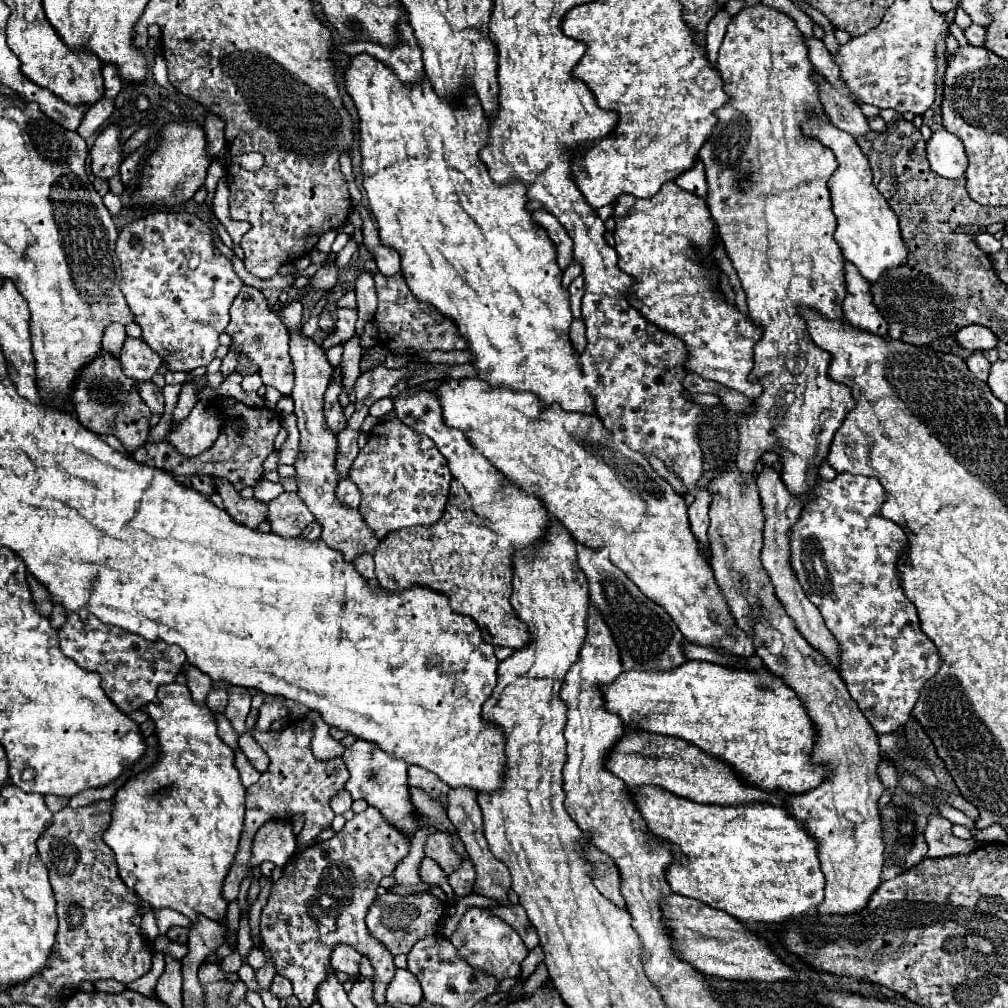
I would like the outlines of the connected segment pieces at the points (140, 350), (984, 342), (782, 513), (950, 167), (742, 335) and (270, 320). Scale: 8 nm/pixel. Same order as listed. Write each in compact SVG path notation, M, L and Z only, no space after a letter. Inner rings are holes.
M131 336L125 338L123 348L119 352L119 360L127 376L133 376L137 382L151 380L151 376L163 364L161 356L155 356L155 350L151 350L141 338L131 338Z
M971 324L967 328L961 328L955 334L955 340L959 342L959 346L967 348L967 350L989 350L989 348L997 348L999 340L993 334L993 330L979 326L979 324Z
M763 466L763 470L757 476L757 488L759 488L759 494L761 494L761 506L763 506L763 516L765 516L761 562L763 562L763 568L767 570L767 574L771 576L771 582L775 586L775 596L783 604L785 612L793 620L799 634L817 652L821 652L835 670L839 670L839 656L841 656L839 644L837 644L835 636L831 634L831 630L825 626L821 612L807 600L803 588L799 588L799 582L795 580L795 574L791 572L791 566L789 566L789 528L799 518L799 512L803 508L803 500L787 490L785 482L781 480L781 474L773 466Z
M935 130L933 138L927 142L927 160L931 168L943 178L965 178L969 158L957 136L947 130Z
M663 184L663 188L653 198L636 198L622 194L615 200L615 242L619 254L619 268L635 278L635 286L631 288L631 304L655 326L667 330L685 340L689 350L687 370L695 372L707 380L715 380L727 388L739 390L749 398L757 398L763 392L759 380L749 380L753 368L753 348L763 336L763 328L759 328L749 316L739 312L735 304L727 302L727 296L721 288L721 268L713 258L713 248L719 242L719 228L715 220L709 216L707 202L691 192L685 192L677 184Z
M243 286L233 300L229 314L231 322L225 328L225 334L231 336L229 350L237 350L239 354L243 354L257 368L265 386L273 386L281 394L289 394L293 390L295 374L287 352L287 332L283 332L283 324L279 324L279 318L269 310L265 296L253 286Z

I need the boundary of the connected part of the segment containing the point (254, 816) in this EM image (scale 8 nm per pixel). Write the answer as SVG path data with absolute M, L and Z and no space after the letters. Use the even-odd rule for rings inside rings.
M295 720L291 726L279 730L279 732L257 732L253 730L253 738L257 744L267 752L271 758L267 772L261 774L259 782L253 784L247 790L247 814L245 814L245 828L239 844L239 852L235 856L235 866L227 874L227 882L223 886L223 896L231 902L239 894L239 884L247 876L247 868L251 862L251 848L253 848L253 836L255 832L277 814L283 818L301 814L305 816L305 826L297 836L299 846L311 846L317 836L331 826L335 812L331 810L329 802L331 798L341 792L349 780L349 772L345 768L343 758L331 758L331 760L317 760L311 750L311 736L309 736L309 720Z

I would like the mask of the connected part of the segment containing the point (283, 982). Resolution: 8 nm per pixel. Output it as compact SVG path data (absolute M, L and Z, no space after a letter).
M275 976L273 978L273 984L271 984L271 992L277 996L277 998L289 998L293 996L293 988L291 988L291 982L283 976Z

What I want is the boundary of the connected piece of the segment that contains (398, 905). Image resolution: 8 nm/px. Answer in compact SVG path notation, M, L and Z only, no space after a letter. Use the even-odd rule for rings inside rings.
M385 892L383 896L377 896L375 902L371 904L367 914L367 928L375 938L379 938L391 950L393 956L397 956L397 954L407 954L413 948L415 940L427 934L435 934L435 926L441 914L443 914L443 904L435 896L419 894L419 892L407 896Z

